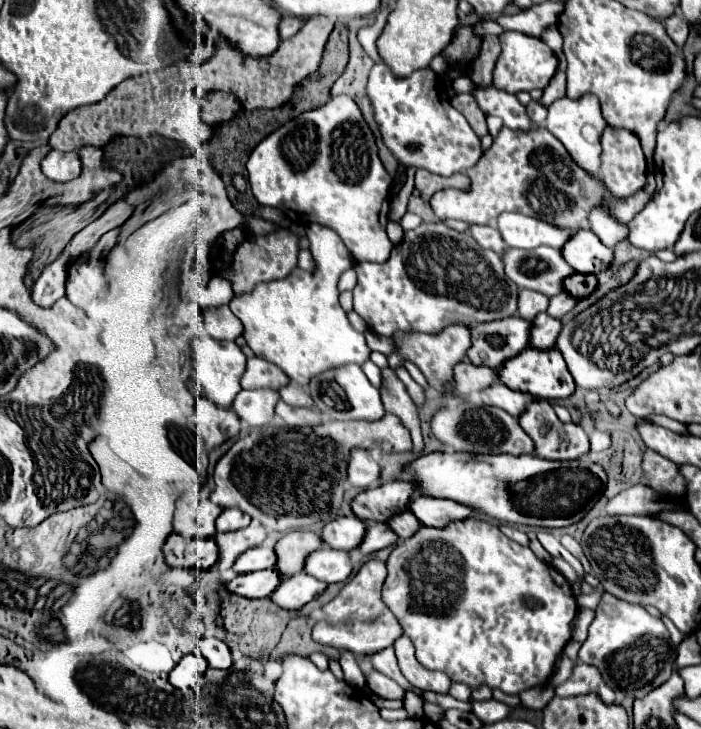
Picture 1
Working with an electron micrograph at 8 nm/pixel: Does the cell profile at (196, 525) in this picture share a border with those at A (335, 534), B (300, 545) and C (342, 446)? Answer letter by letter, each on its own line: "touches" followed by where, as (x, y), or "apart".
A: apart
B: apart
C: touches (215, 503)

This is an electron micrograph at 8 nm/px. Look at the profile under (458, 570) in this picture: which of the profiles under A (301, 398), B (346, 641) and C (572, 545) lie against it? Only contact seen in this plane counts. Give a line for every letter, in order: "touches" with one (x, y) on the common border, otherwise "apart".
A: apart
B: touches (387, 604)
C: apart

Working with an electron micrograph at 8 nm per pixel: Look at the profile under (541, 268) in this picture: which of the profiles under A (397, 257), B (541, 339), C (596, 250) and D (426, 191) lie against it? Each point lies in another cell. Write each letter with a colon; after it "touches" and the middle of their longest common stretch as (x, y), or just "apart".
A: touches (505, 275)
B: apart
C: touches (565, 261)
D: apart

